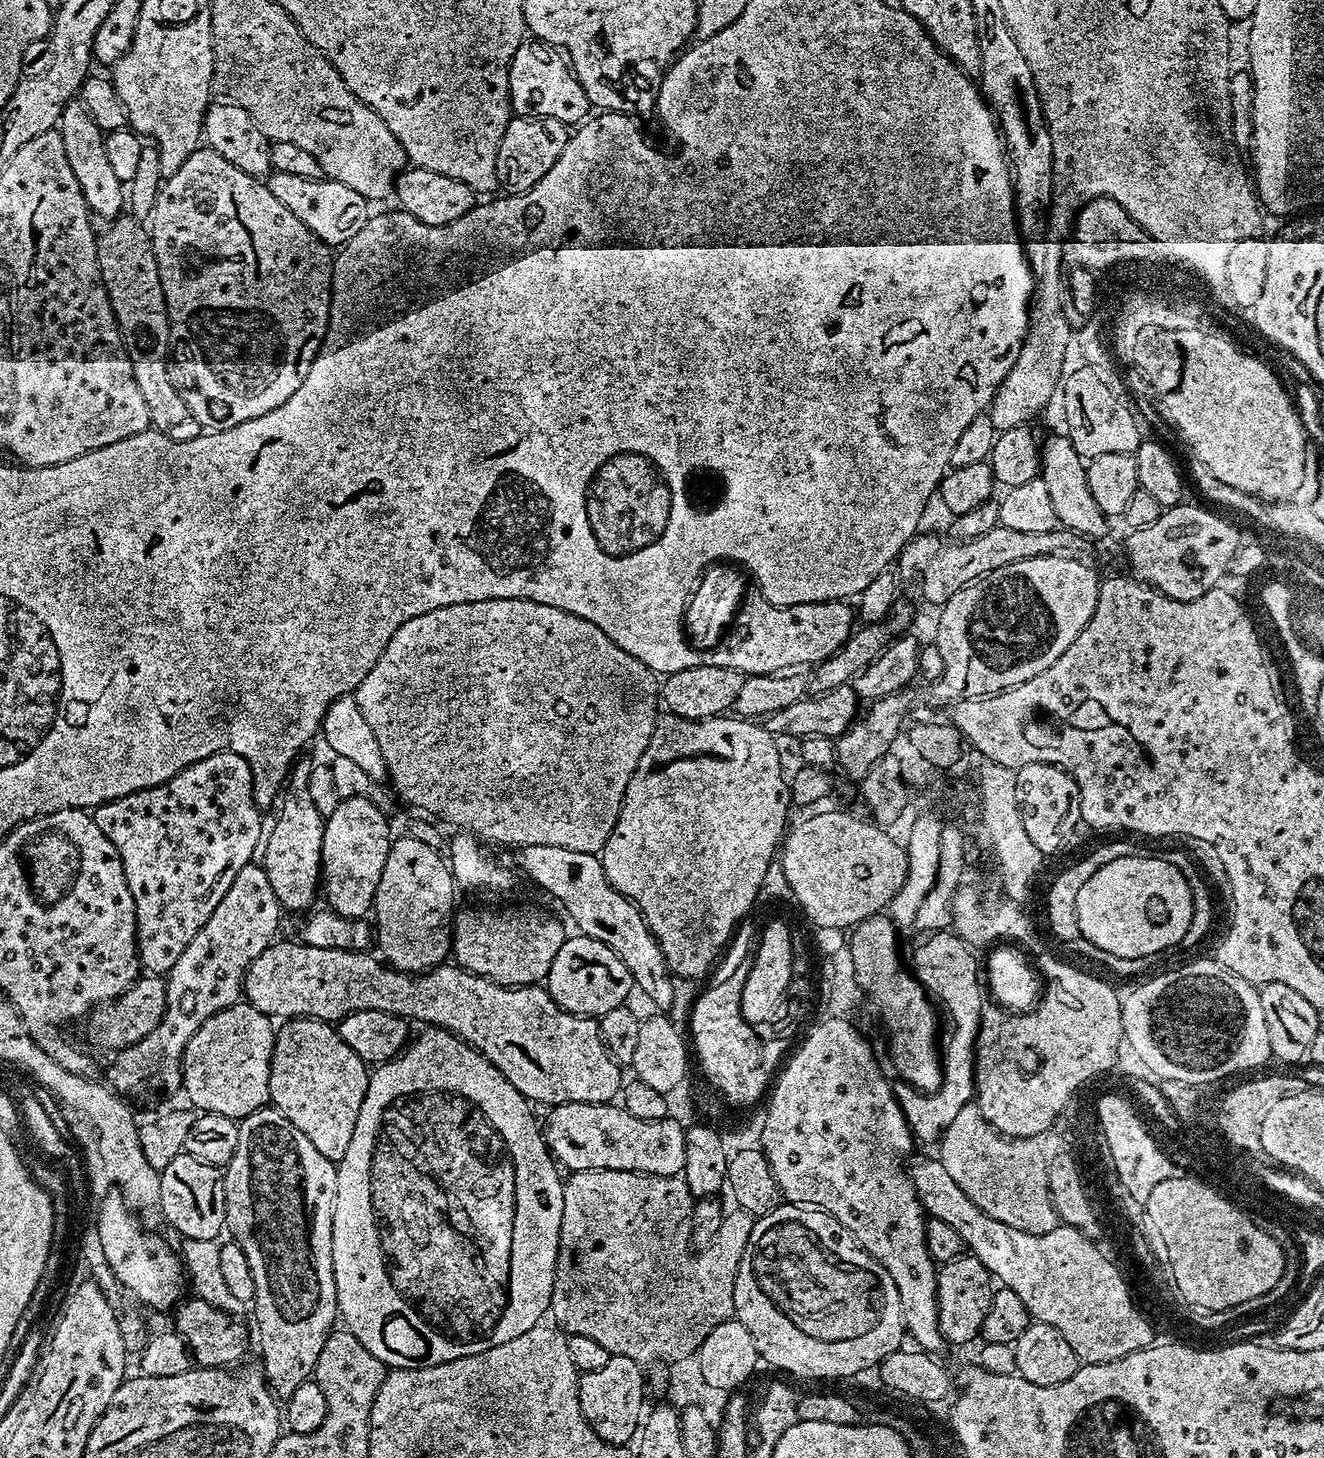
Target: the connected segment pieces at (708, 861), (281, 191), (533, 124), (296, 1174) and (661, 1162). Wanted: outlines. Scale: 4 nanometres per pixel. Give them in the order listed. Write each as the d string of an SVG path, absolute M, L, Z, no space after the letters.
M664 714L656 721L654 734L626 786L626 794L616 819L616 825L602 853L602 863L610 886L642 914L669 969L710 967L719 958L720 951L727 946L728 939L731 938L732 931L736 928L736 923L751 910L755 900L761 899L761 888L767 867L770 866L772 860L777 859L778 849L789 827L790 784L786 778L784 781L784 768L780 765L780 752L776 749L776 740L777 737L769 732L767 727L751 720L737 718L732 714L712 716L709 720L682 720L677 716Z
M273 171L266 183L270 194L274 194L274 198L278 198L278 202L282 202L282 206L286 206L286 210L290 210L290 214L294 214L294 218L298 218L298 222L309 228L325 246L343 246L350 242L350 238L354 238L354 234L358 234L358 230L362 230L362 226L366 226L370 215L370 201L362 198L358 190L342 186L342 182L327 178L310 180L298 178L296 174Z
M513 115L506 126L506 134L502 134L502 142L498 146L497 185L508 194L529 192L546 174L546 170L550 170L550 166L558 162L569 135L569 125L558 122L558 118Z
M256 1128L244 1141L235 1145L232 1153L232 1161L223 1173L222 1187L224 1189L224 1219L227 1231L232 1231L231 1239L240 1248L246 1258L246 1266L250 1268L250 1278L254 1278L254 1294L256 1303L256 1340L260 1343L260 1360L264 1379L268 1382L268 1388L277 1401L287 1402L303 1384L313 1379L316 1371L316 1363L322 1354L322 1346L327 1342L334 1331L334 1325L338 1320L336 1307L336 1283L334 1282L334 1254L332 1253L332 1212L336 1209L336 1168L331 1163L313 1150L305 1147L304 1152L299 1152L282 1133L276 1128Z
M564 1116L546 1128L546 1143L557 1165L572 1172L633 1172L636 1176L661 1176L664 1180L683 1173L683 1127L672 1128L659 1136L656 1130L628 1124L620 1120L600 1121L587 1120L584 1116Z

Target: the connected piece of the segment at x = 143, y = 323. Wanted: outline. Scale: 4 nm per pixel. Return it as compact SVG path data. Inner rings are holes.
M124 214L121 215L118 219L114 220L112 223L107 225L108 228L105 232L101 231L99 233L97 242L96 242L96 253L98 254L98 266L100 267L100 280L106 286L106 294L110 298L112 303L112 313L116 315L116 321L120 327L120 336L124 339L124 349L126 354L130 358L130 366L134 370L134 382L138 382L138 390L142 390L142 398L146 398L146 406L148 407L148 418L153 429L157 428L162 435L165 436L168 440L173 440L173 445L184 446L187 440L192 440L196 435L202 432L201 426L192 417L192 411L186 406L186 402L180 396L180 390L176 387L171 375L170 375L170 333L168 330L168 307L164 301L164 291L162 290L162 282L160 281L160 275L158 274L158 262L154 258L154 250L152 249L152 238L147 231L144 232L141 226L141 223L134 219L131 215Z

